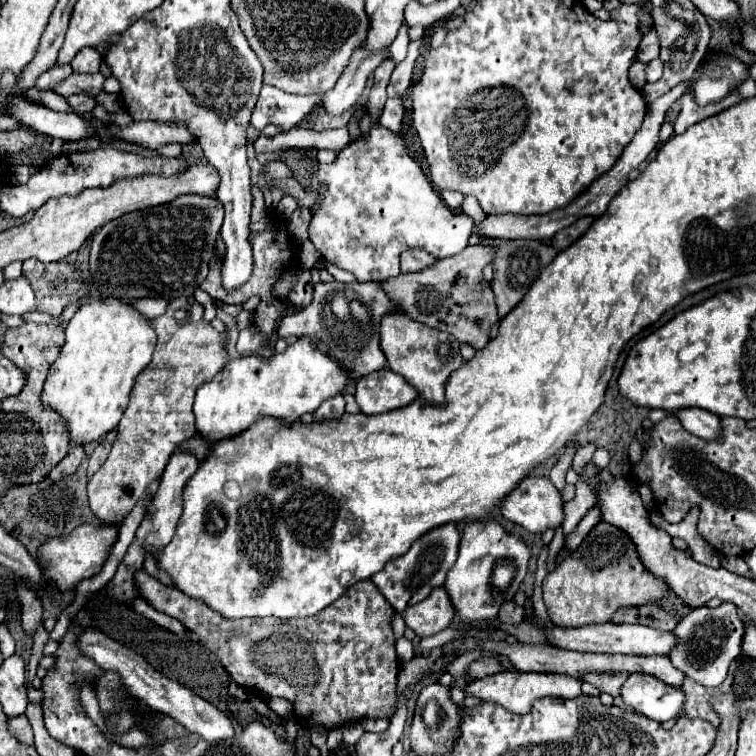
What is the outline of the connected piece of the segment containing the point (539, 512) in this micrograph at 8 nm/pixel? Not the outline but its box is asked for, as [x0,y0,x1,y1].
[501,477,563,533]

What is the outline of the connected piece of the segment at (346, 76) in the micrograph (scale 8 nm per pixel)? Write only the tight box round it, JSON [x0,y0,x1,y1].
[323,49,389,115]

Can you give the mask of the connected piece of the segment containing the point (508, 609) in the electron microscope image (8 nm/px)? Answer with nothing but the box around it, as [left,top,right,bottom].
[499,599,523,623]

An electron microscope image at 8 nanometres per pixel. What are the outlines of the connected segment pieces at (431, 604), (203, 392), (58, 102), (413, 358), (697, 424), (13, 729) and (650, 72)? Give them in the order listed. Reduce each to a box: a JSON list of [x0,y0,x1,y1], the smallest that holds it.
[[405,587,455,637],[195,339,349,449],[27,87,74,113],[381,311,463,403],[675,409,721,441],[9,715,33,745],[647,59,663,83]]

